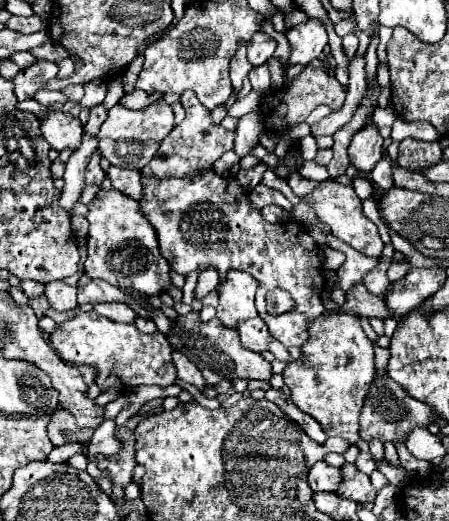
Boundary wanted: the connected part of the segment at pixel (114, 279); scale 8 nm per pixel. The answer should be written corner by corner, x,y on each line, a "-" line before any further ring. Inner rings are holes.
100,189
90,201
88,209
86,219
90,221
90,233
84,275
104,279
120,289
130,287
146,297
154,297
170,289
170,263
160,255
156,231
148,219
144,219
138,201
126,197
118,189

